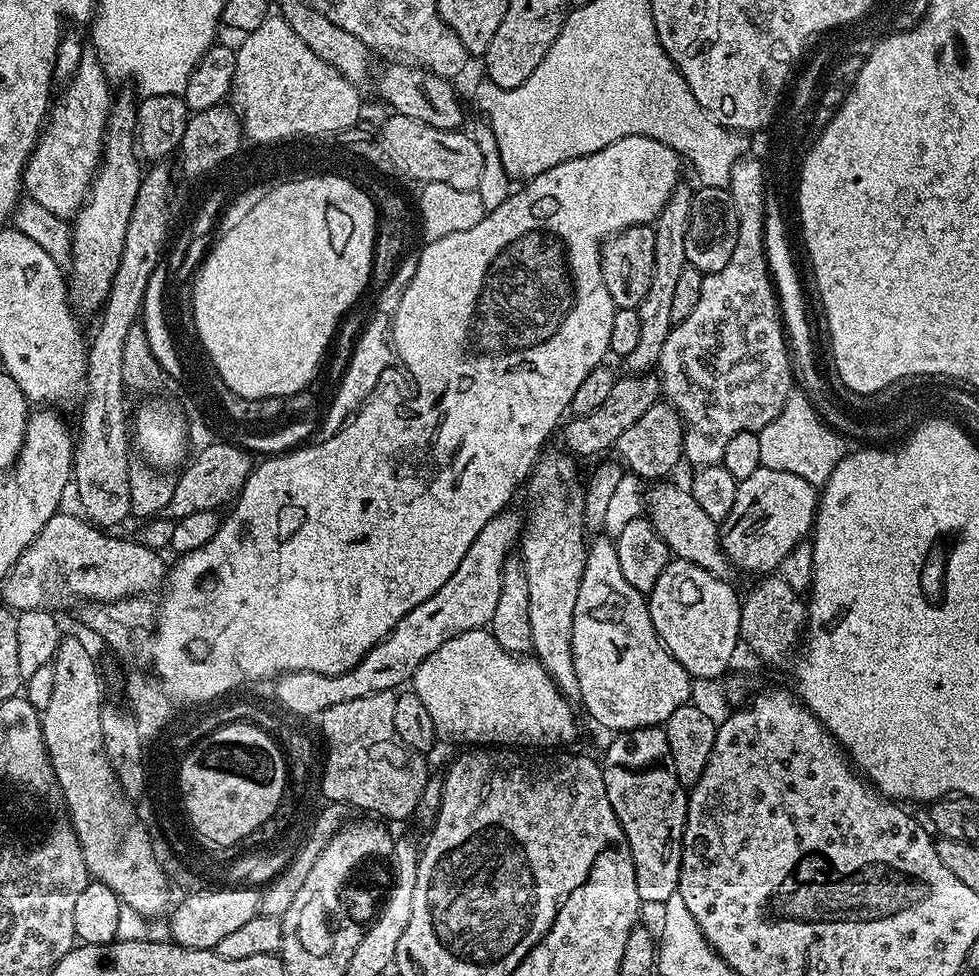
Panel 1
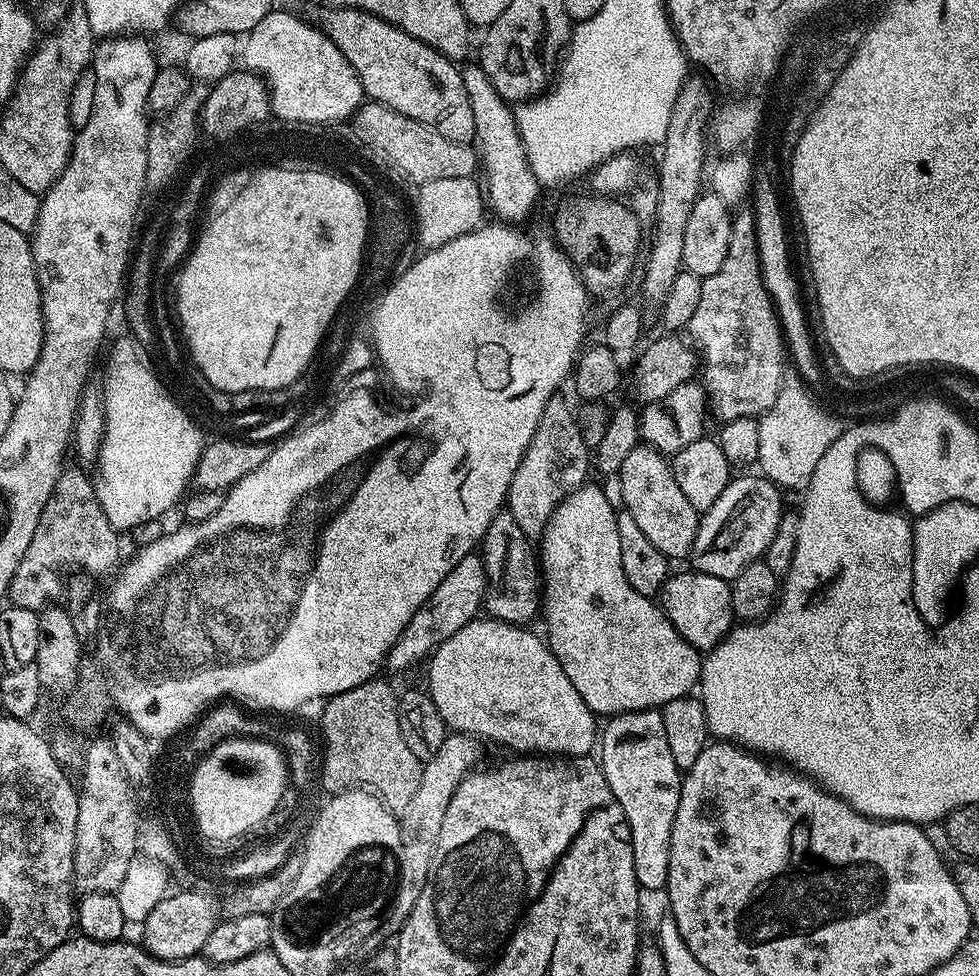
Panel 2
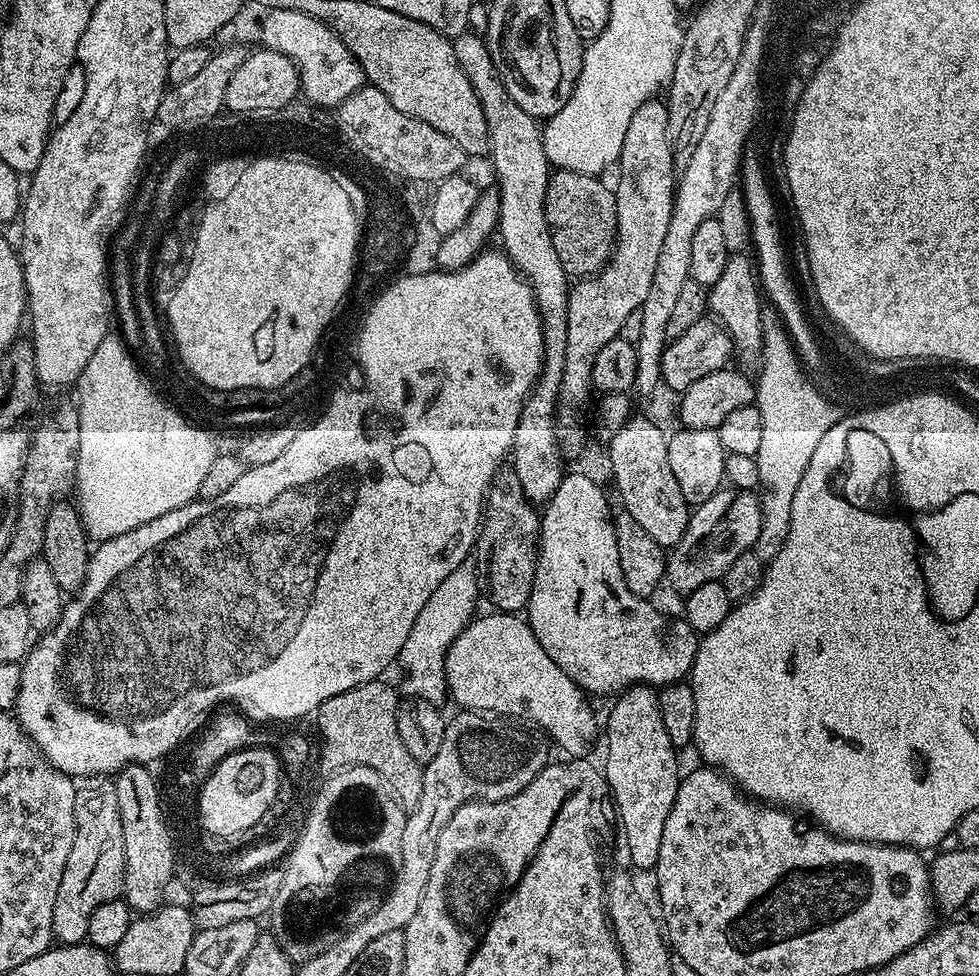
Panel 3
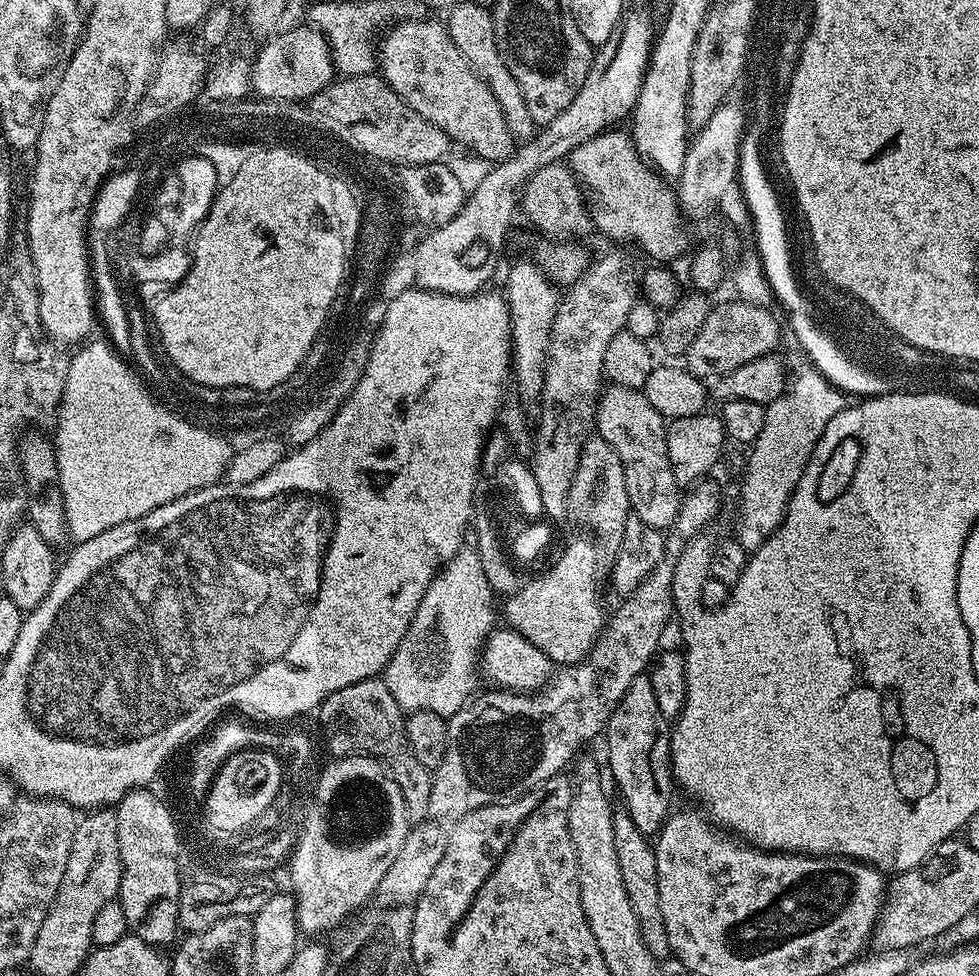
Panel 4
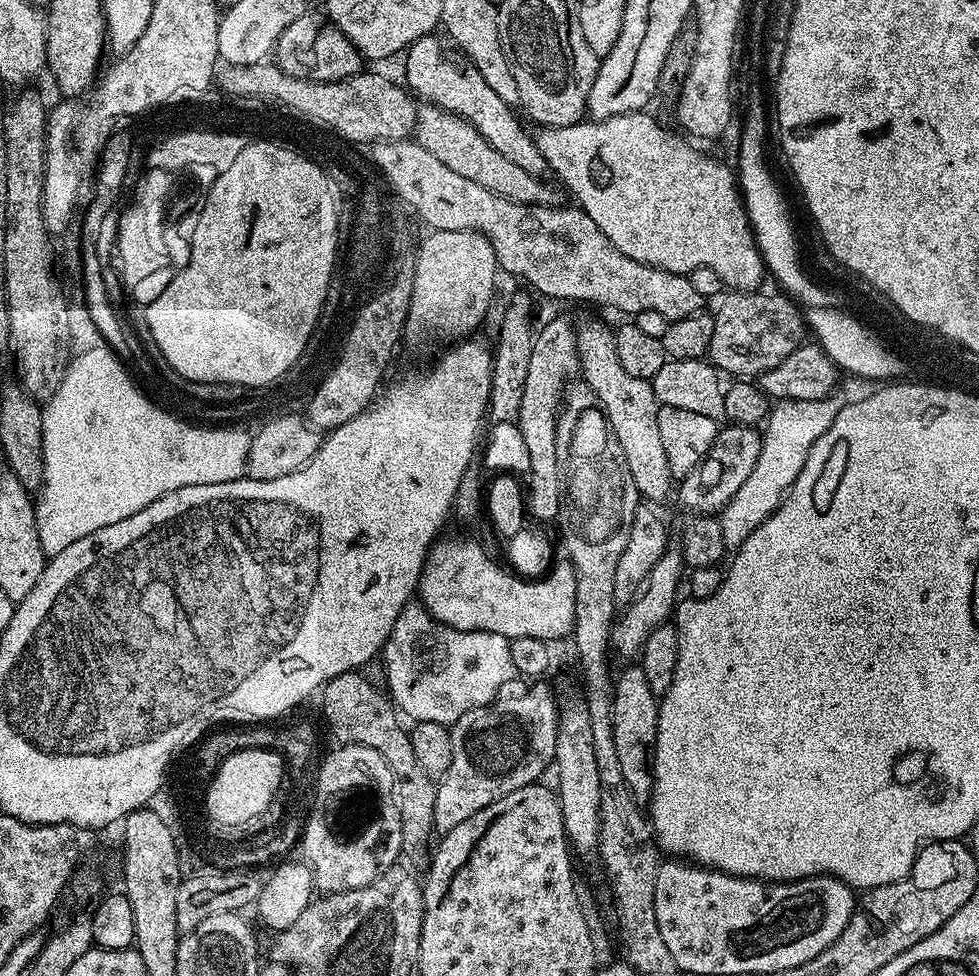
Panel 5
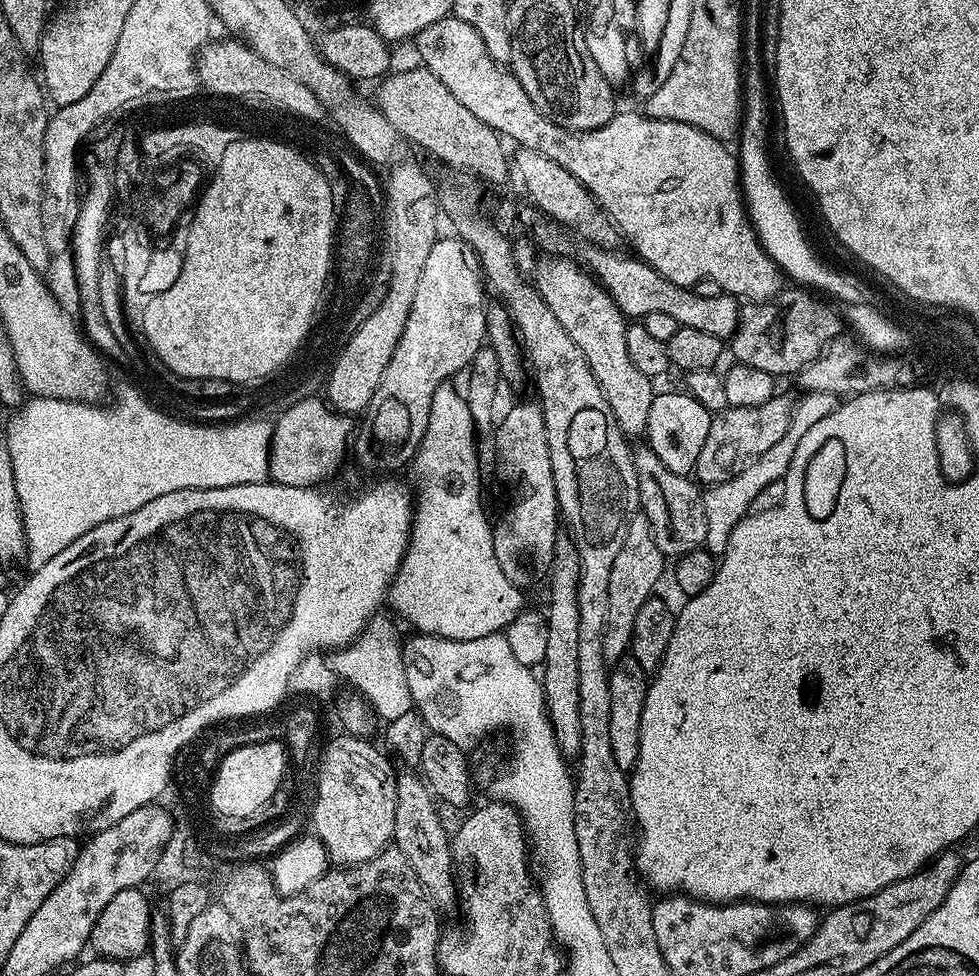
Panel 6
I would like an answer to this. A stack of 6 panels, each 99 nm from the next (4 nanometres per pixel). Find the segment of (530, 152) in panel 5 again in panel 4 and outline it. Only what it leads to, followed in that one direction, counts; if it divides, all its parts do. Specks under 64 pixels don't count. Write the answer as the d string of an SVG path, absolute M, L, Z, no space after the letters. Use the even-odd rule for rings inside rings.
M443 19L402 20L393 23L383 33L384 41L381 39L378 44L378 72L392 87L394 94L398 94L410 110L422 114L426 122L445 132L453 145L461 144L487 162L499 162L512 155L514 137L506 126L506 118L502 118L498 98L490 94L490 86L486 86L486 82L482 82L482 78L478 78L476 71L468 65L466 58L462 58L458 46L454 46L454 38L450 38L447 23Z

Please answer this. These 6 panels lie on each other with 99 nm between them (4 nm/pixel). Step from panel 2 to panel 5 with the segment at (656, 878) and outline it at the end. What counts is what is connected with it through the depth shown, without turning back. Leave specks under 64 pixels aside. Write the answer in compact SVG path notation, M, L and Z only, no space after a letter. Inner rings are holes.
M633 666L617 675L612 689L612 729L614 730L614 747L618 749L618 762L622 766L622 775L626 777L626 786L644 802L652 795L652 755L656 749L658 734L658 697L650 690L646 682L644 669Z

